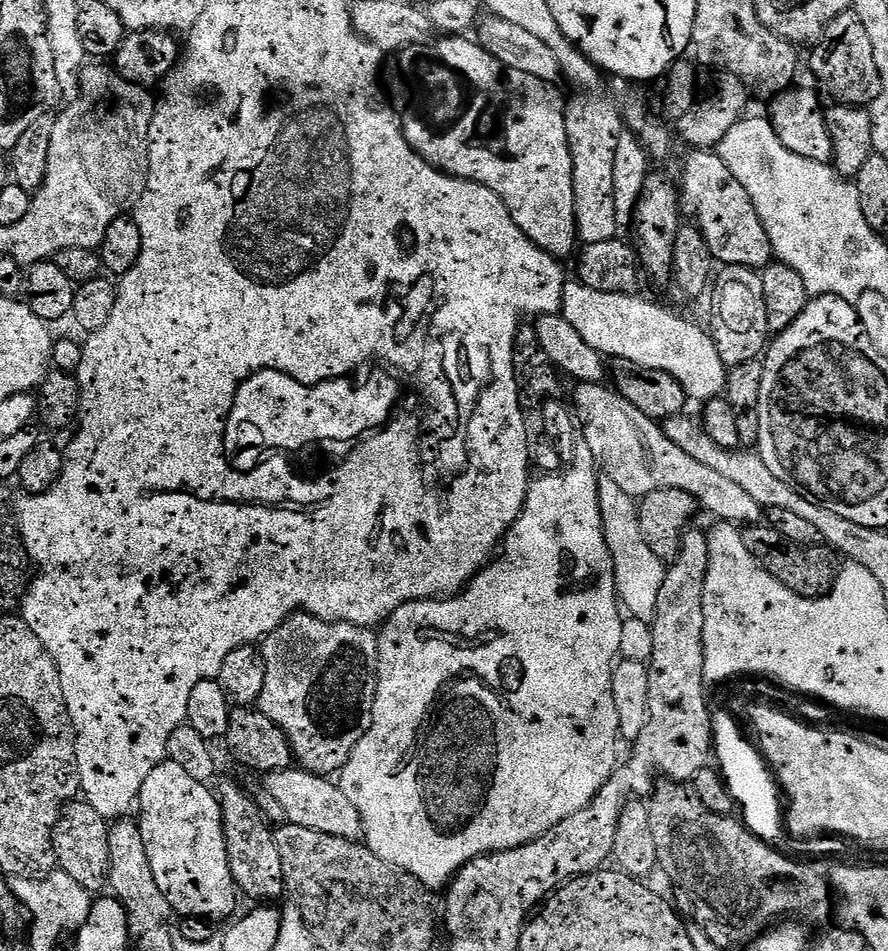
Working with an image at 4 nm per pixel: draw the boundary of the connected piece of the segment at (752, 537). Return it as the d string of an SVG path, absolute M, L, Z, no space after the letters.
M752 526L746 532L746 540L756 559L768 569L769 574L778 578L782 586L794 590L794 594L816 600L831 593L842 571L842 560L835 548L821 545L799 545L792 542L771 526Z

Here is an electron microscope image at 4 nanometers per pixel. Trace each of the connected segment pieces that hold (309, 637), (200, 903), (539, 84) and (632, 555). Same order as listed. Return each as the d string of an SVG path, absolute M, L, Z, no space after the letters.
M299 611L283 620L259 645L265 660L265 682L258 711L283 730L292 747L295 763L305 772L326 777L339 773L354 746L358 746L366 730L370 730L376 697L377 639L373 629L358 628L353 624L331 624L309 612Z
M165 758L158 766L154 766L154 770L150 770L150 778L146 778L146 782L142 782L142 790L138 801L138 812L140 808L138 823L142 830L142 843L146 846L146 858L150 858L150 870L154 870L154 882L158 882L158 890L162 890L162 894L166 894L166 902L170 902L173 913L180 915L181 912L184 916L197 916L200 920L224 920L236 908L238 889L228 865L220 802L217 793L213 789L211 792L210 789L211 787L208 784L198 782L198 778L190 778L190 774L186 774L186 770L182 770L182 766L178 766L178 762Z
M445 35L443 38L437 39L435 42L431 42L429 44L417 44L414 48L405 48L403 52L399 53L398 60L400 60L400 81L396 84L396 100L394 96L394 104L397 109L402 113L400 116L400 126L404 130L404 137L406 138L406 142L410 142L410 146L412 149L419 154L422 159L427 162L427 164L432 164L437 168L439 172L445 172L448 176L456 176L459 180L470 180L475 183L481 184L482 186L486 186L493 192L494 194L498 194L502 198L502 202L504 205L508 207L510 210L512 217L514 218L517 225L519 225L520 229L527 234L528 237L532 240L532 243L536 245L537 248L543 250L543 252L548 252L551 256L557 258L565 258L564 256L568 256L572 251L575 253L577 251L576 244L578 245L578 231L576 225L576 216L575 216L575 166L573 164L572 159L572 148L571 142L568 140L568 132L567 132L567 122L565 120L565 107L566 100L563 96L560 97L560 92L555 83L548 83L543 81L542 78L535 77L532 74L522 73L519 70L508 69L507 66L503 65L502 62L498 60L498 58L494 57L494 55L488 53L486 49L483 48L480 42L477 42L475 39L472 41L472 38L465 38L463 36L450 36Z
M609 476L597 483L599 507L603 522L607 548L615 562L616 580L619 583L625 607L648 624L659 615L661 592L665 586L667 563L664 564L659 554L650 546L645 534L645 527L640 520L637 499L626 492Z

